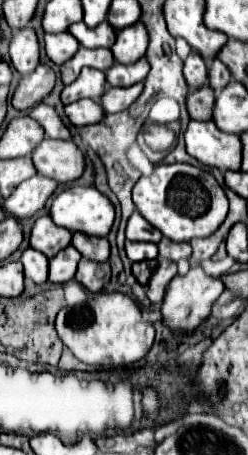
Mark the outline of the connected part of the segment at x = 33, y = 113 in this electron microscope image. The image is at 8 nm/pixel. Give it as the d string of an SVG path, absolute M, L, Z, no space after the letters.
M39 102L27 114L41 124L41 128L45 130L47 138L59 138L59 140L69 140L71 138L67 126L61 122L61 118L57 116L57 112L51 106Z

